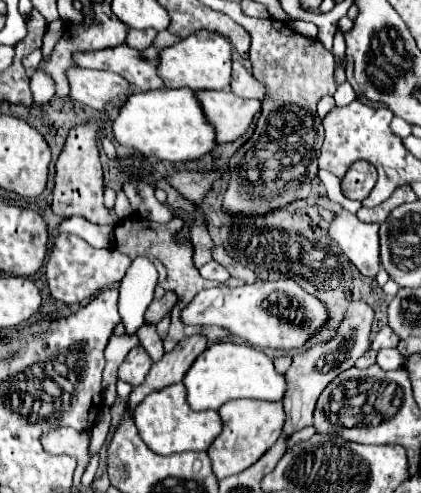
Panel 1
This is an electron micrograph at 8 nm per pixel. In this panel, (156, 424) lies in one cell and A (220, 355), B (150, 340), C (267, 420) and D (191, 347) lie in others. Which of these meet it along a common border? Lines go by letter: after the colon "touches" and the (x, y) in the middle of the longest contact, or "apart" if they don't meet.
A: touches (190, 405)
B: apart
C: touches (220, 431)
D: touches (152, 393)

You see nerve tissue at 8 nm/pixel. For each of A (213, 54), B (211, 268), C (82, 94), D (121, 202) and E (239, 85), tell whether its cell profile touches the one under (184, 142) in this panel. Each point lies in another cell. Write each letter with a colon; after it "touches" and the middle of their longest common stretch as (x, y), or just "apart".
A: touches (181, 87)
B: apart
C: touches (124, 102)
D: apart
E: apart

